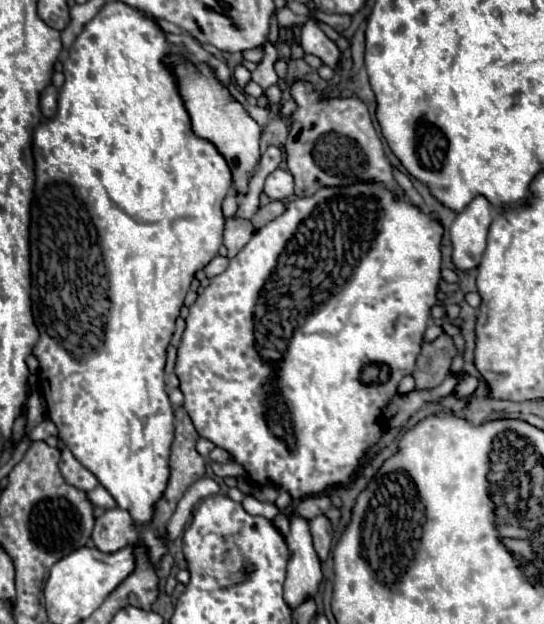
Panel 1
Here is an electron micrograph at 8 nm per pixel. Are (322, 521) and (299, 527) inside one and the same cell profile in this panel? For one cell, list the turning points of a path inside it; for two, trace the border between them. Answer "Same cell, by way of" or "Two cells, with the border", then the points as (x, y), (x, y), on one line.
Two cells, with the border (309, 520), (310, 533), (312, 533), (313, 539), (313, 546), (323, 564)

